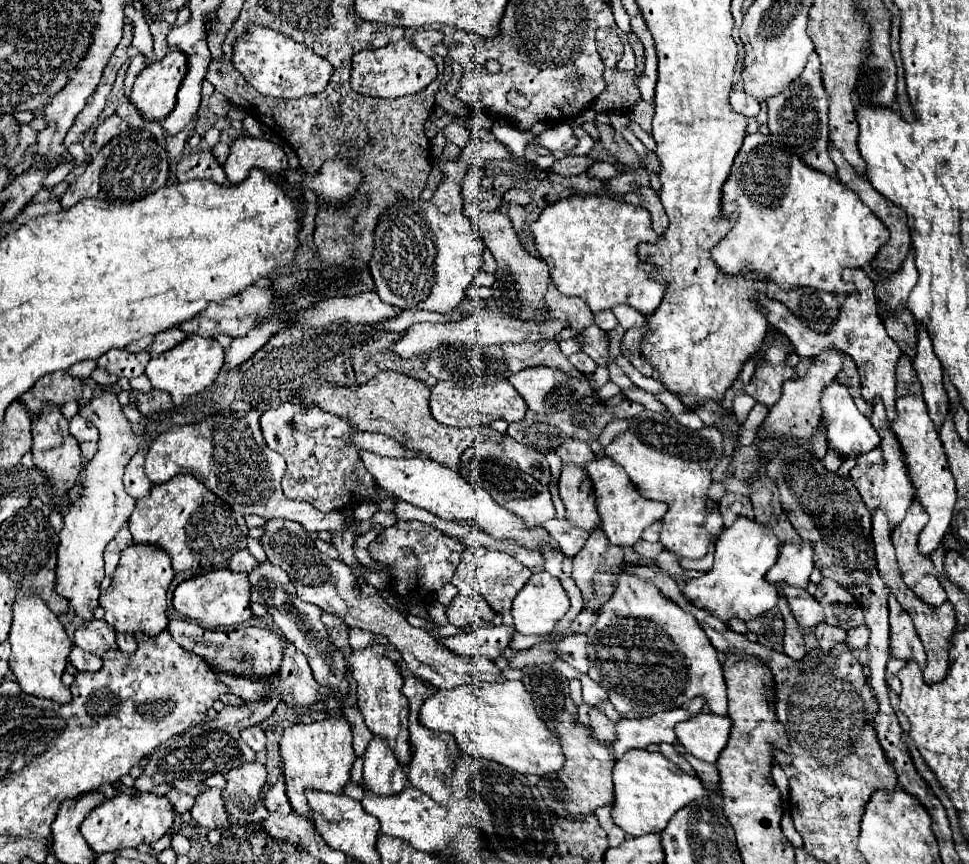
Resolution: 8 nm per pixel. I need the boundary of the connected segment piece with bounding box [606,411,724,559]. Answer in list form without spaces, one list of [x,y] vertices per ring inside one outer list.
[[[642,411],[630,419],[628,431],[606,447],[606,455],[626,469],[632,483],[646,499],[668,503],[660,533],[664,547],[674,551],[678,557],[704,559],[710,543],[724,529],[720,511],[716,507],[708,509],[708,489],[712,485],[710,473],[724,457],[722,433],[716,427],[694,431],[672,417]]]

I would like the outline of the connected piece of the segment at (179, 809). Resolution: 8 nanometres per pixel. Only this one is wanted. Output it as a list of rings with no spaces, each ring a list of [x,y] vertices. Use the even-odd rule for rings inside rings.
[[[172,789],[166,797],[168,797],[168,801],[172,803],[172,807],[176,809],[176,813],[186,813],[186,811],[194,805],[194,797],[184,795],[182,791],[176,791],[176,789]]]

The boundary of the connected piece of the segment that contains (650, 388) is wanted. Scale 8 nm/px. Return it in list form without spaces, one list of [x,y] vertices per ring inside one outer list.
[[[618,357],[618,367],[622,367],[622,371],[638,385],[638,387],[642,387],[644,391],[648,391],[648,393],[652,393],[652,395],[660,395],[660,393],[666,393],[668,389],[664,389],[664,385],[660,383],[660,381],[656,381],[656,379],[652,379],[652,377],[644,377],[644,375],[640,375],[626,359],[622,359],[622,357]]]

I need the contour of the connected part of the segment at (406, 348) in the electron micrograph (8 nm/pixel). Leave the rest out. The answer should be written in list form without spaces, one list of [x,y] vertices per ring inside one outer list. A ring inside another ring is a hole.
[[[478,313],[472,317],[466,317],[462,321],[454,323],[414,323],[410,325],[404,335],[392,343],[392,353],[398,353],[398,357],[412,359],[420,353],[428,353],[438,349],[444,343],[468,343],[468,345],[500,345],[500,343],[522,343],[522,341],[540,341],[540,339],[554,339],[564,327],[568,327],[566,321],[522,321],[512,317],[498,317],[492,313]]]

